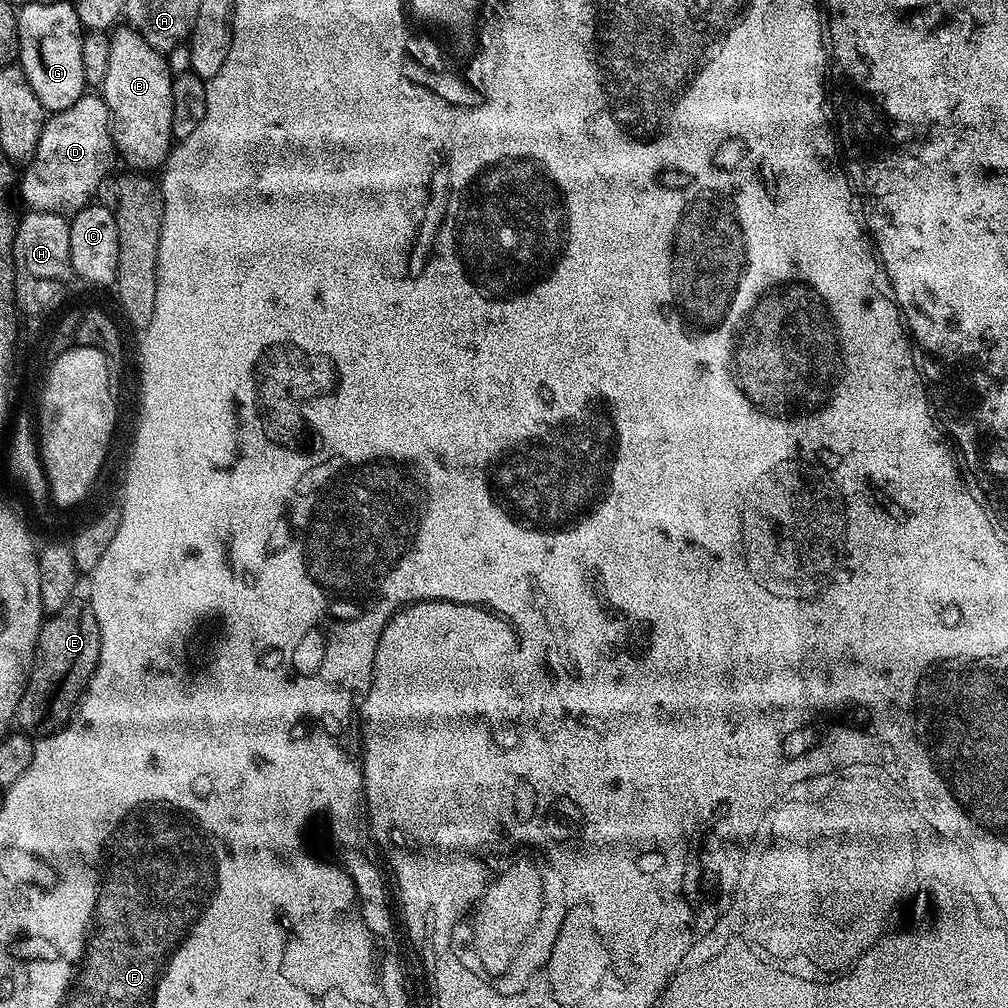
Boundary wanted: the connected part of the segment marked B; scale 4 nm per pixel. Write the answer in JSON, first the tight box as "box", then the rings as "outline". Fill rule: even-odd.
{"box":[102,26,174,174],"outline":[[[120,26],[111,33],[110,70],[106,70],[106,78],[102,85],[102,95],[108,112],[112,115],[112,143],[117,157],[120,156],[129,164],[136,174],[152,174],[152,171],[163,169],[172,151],[174,139],[171,132],[171,86],[172,71],[168,69],[168,61],[161,53],[153,50],[144,38],[127,26]]]}

